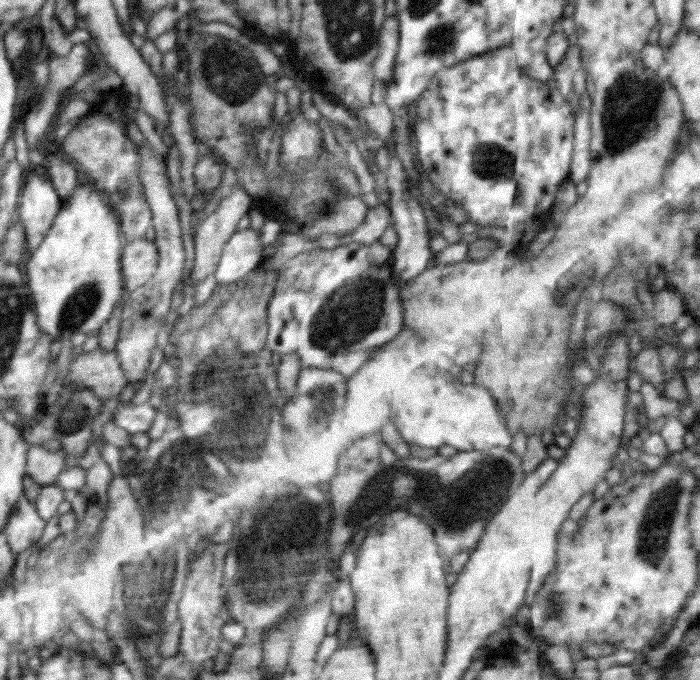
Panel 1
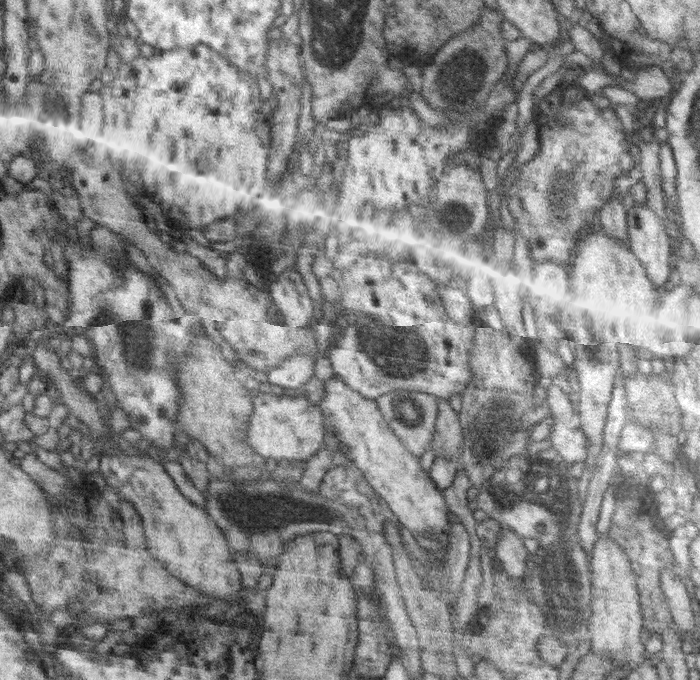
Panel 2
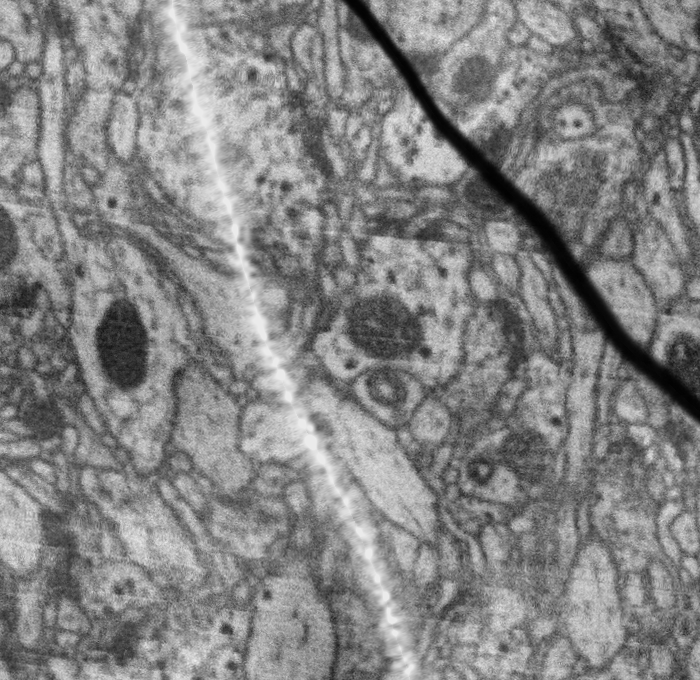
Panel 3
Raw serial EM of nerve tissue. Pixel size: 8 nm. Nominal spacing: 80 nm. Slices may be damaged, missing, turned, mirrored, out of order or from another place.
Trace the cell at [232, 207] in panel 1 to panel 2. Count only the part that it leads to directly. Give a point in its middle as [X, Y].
[511, 309]

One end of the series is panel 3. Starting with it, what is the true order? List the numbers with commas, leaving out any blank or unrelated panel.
3, 2, 1

